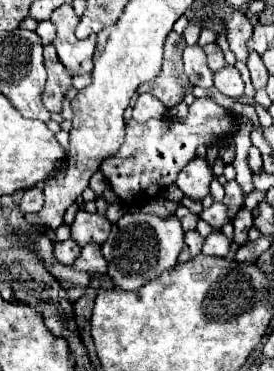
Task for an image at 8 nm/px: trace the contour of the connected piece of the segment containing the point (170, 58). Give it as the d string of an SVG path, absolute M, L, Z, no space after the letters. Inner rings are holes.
M170 32L164 44L164 72L160 72L152 82L140 86L140 92L152 92L166 108L182 102L182 88L188 84L188 76L182 68L182 52L186 42L176 32Z

